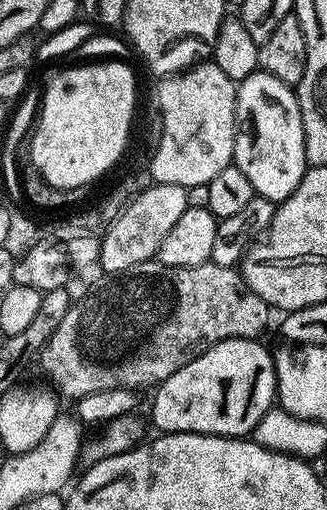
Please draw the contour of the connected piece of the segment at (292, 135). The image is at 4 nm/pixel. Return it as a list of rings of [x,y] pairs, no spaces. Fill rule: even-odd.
[[[255,69],[242,76],[234,93],[233,166],[248,177],[255,196],[281,201],[294,191],[308,169],[302,133],[302,114],[291,84]]]

